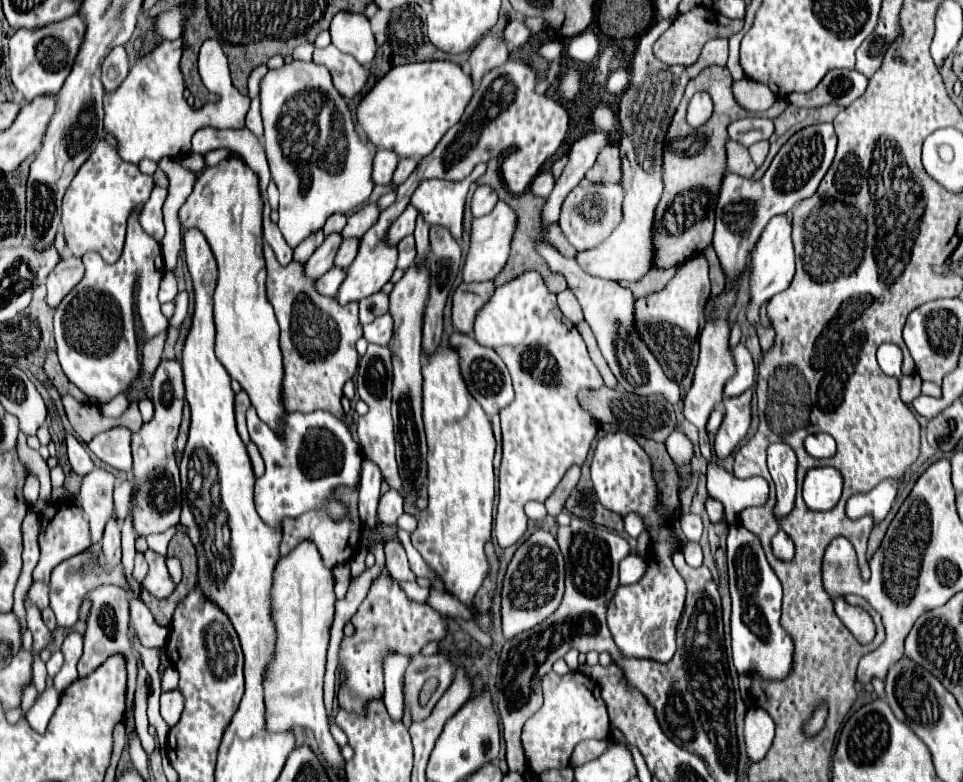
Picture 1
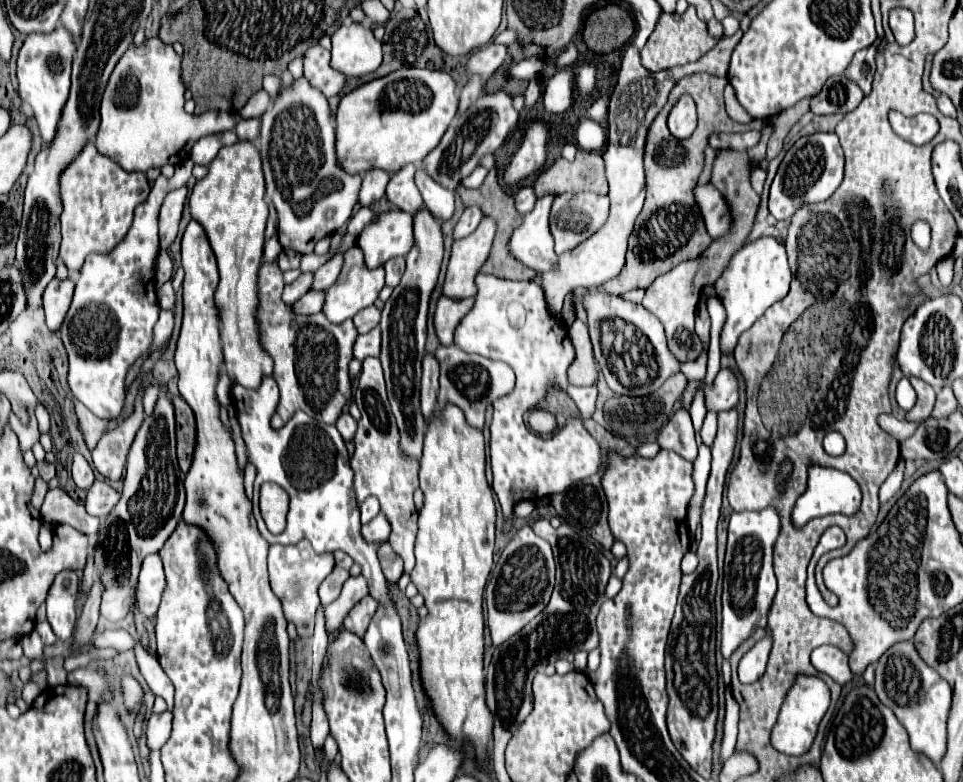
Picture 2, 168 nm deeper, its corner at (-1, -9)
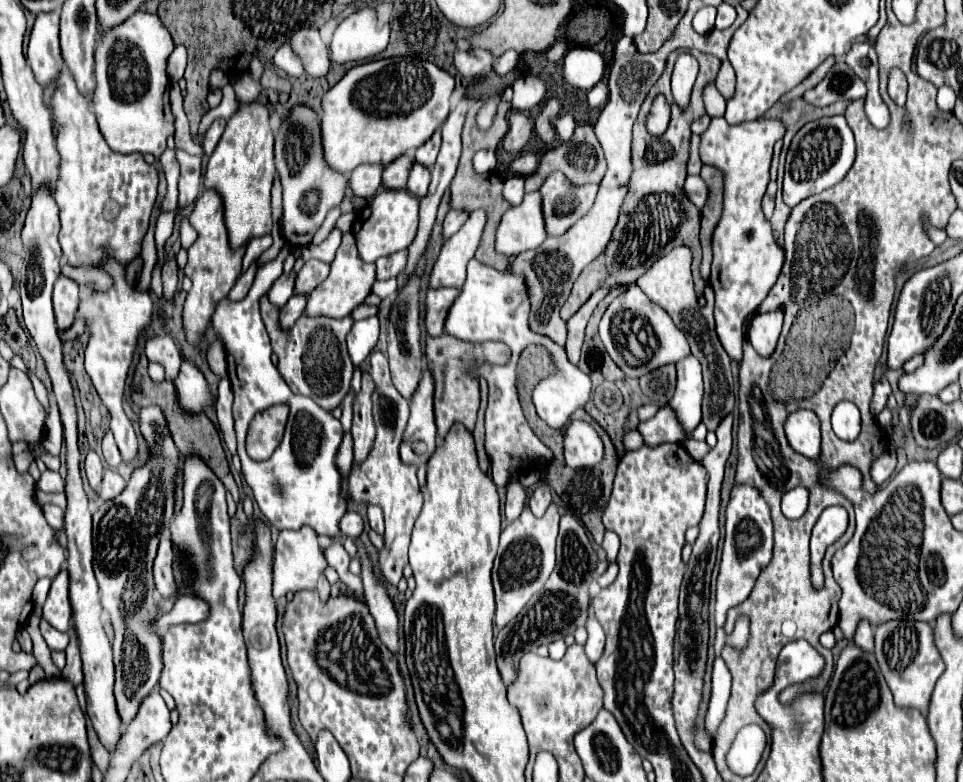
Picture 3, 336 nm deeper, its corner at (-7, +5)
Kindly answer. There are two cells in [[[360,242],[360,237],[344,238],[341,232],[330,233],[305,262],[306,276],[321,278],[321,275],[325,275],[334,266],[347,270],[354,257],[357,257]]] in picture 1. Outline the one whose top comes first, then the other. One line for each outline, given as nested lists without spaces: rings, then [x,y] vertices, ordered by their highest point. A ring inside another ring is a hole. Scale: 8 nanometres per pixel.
[[[341,232],[330,233],[324,237],[323,244],[314,251],[310,259],[304,264],[306,276],[321,278],[321,275],[325,275],[329,269],[332,269],[338,246],[341,246],[343,240]]]
[[[360,237],[344,238],[341,246],[338,246],[336,257],[334,257],[334,266],[347,270],[353,263],[354,257],[357,257],[360,242]]]

